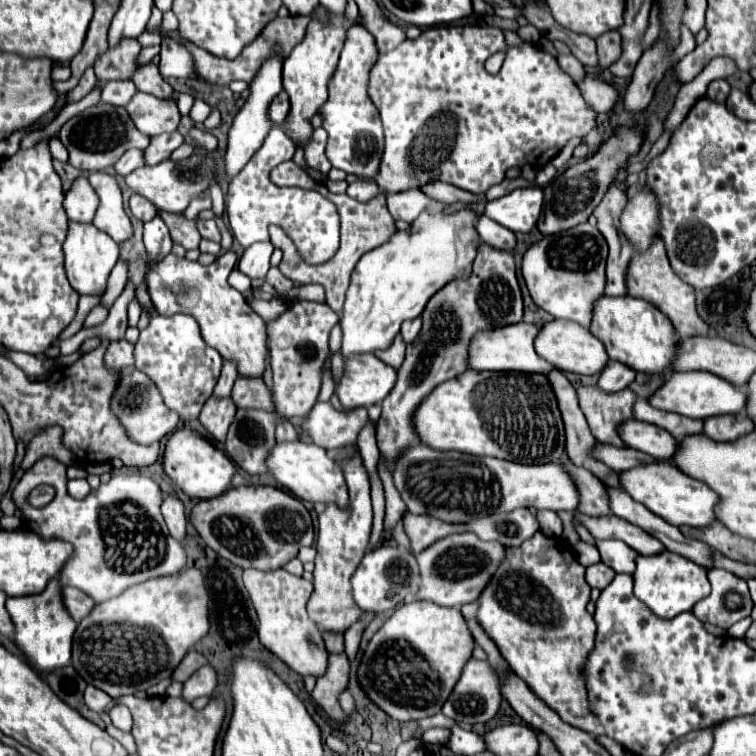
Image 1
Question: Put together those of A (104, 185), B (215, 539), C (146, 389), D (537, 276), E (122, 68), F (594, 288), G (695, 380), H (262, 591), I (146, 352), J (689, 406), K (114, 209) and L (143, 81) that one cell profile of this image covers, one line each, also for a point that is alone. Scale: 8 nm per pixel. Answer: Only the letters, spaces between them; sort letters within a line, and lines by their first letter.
A K
B
C
D F
E
G J
H
I
L

